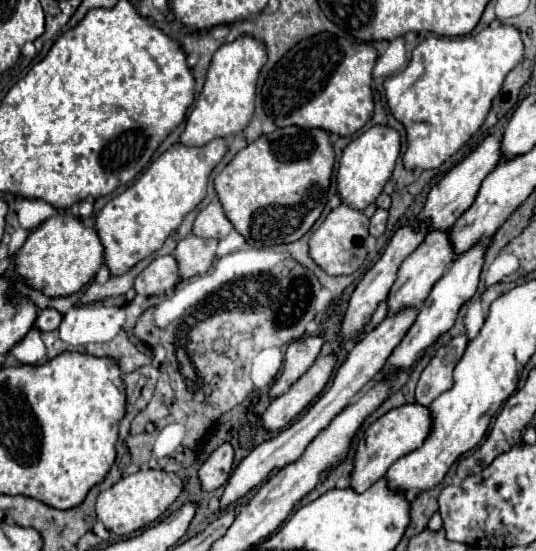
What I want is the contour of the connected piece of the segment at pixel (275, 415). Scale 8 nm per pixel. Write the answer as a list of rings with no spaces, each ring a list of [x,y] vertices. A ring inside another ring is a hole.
[[[334,355],[318,357],[316,363],[290,387],[288,393],[276,397],[262,413],[262,427],[266,431],[282,431],[292,419],[302,413],[326,387],[334,369]]]

